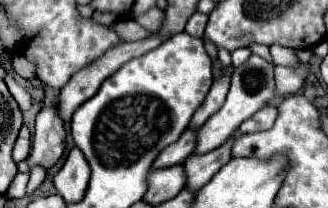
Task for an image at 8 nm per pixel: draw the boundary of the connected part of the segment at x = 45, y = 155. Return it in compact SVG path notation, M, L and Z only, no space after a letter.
M43 108L35 120L31 152L27 156L29 168L43 166L49 170L65 150L65 128L57 118L55 108Z

